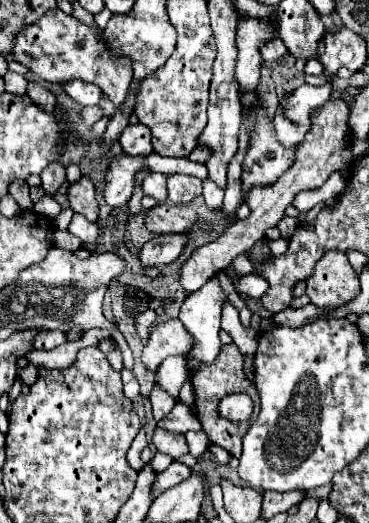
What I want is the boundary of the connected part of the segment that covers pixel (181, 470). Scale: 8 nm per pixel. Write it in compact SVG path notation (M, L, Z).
M172 462L172 464L168 466L168 470L164 470L164 472L160 472L160 474L156 476L156 484L152 486L152 498L160 496L164 490L168 490L168 488L180 484L182 480L186 480L186 478L190 476L190 472L192 472L192 468L188 468L186 464Z

